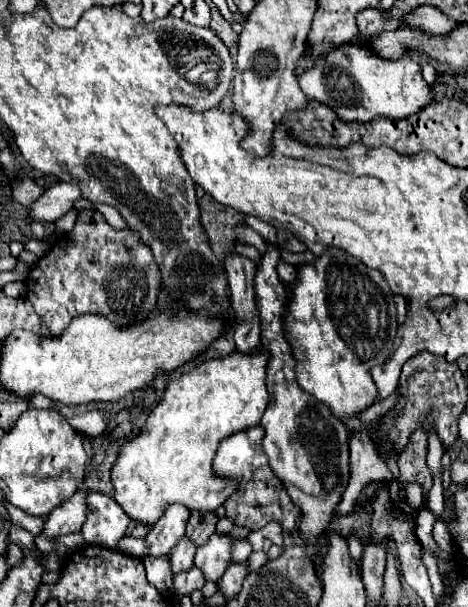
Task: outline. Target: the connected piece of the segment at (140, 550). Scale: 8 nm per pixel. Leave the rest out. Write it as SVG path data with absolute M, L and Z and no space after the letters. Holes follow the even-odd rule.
M122 538L122 552L128 552L128 556L144 556L146 554L146 542L136 538ZM128 542L128 546L126 546Z

